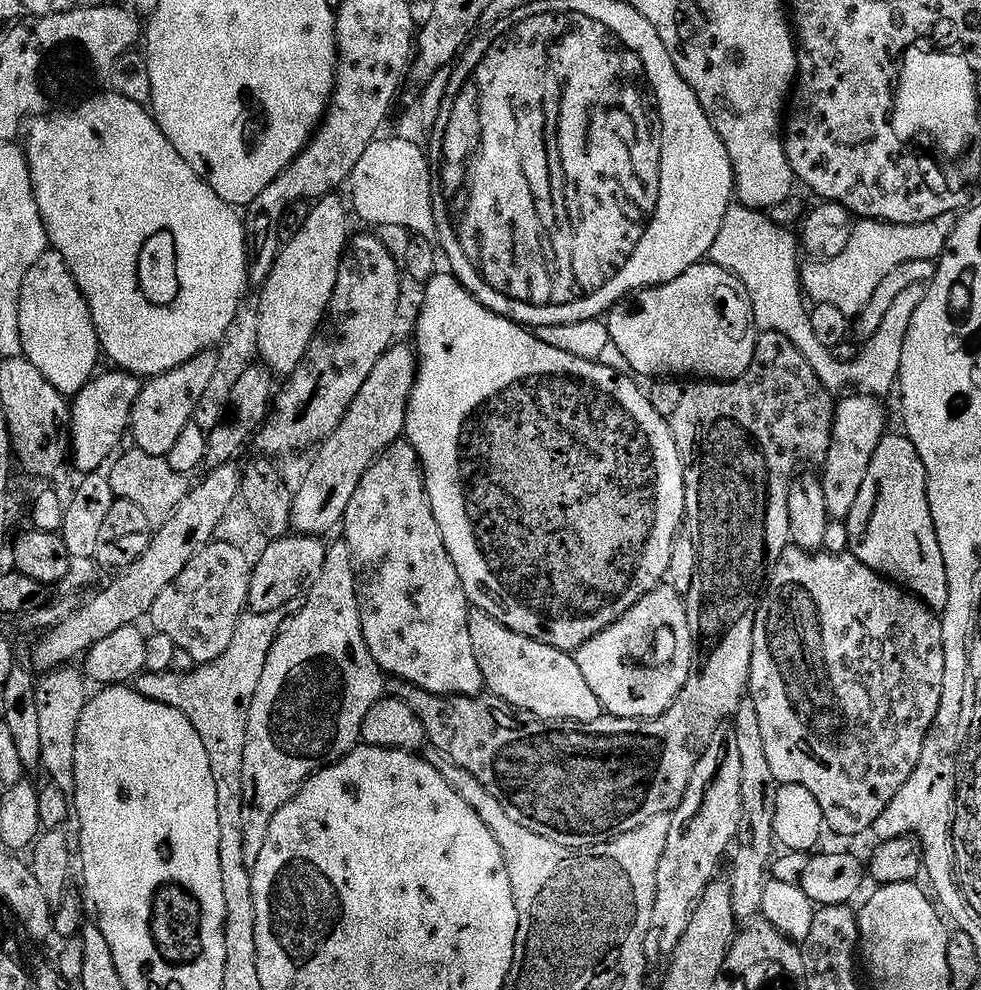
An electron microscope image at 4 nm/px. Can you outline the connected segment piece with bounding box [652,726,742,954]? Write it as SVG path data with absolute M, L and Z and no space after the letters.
M722 726L714 730L714 738L706 746L702 758L696 761L690 786L682 802L671 813L670 838L658 862L656 906L653 929L660 928L660 948L671 954L677 942L686 934L692 911L708 885L717 879L720 859L729 855L740 835L742 822L742 761L739 758L735 727Z

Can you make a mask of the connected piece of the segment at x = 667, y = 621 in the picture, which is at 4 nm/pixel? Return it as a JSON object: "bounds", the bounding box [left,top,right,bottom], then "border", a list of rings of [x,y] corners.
{"bounds":[574,587,694,720],"border":[[[670,587],[655,588],[646,594],[620,620],[615,620],[606,630],[590,638],[574,653],[578,670],[586,678],[590,690],[598,698],[607,715],[631,720],[655,720],[678,698],[686,686],[694,663],[694,641],[688,625],[688,605],[685,597]]]}

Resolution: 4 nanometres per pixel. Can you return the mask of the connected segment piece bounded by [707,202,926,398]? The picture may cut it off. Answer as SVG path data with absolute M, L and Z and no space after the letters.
M734 202L726 210L726 218L722 218L722 230L718 230L718 238L714 238L714 246L710 246L710 250L707 254L707 259L713 264L717 264L719 268L725 268L730 274L734 274L739 280L742 286L746 286L746 290L750 294L750 302L752 303L752 309L754 310L754 322L756 323L757 329L761 333L766 332L777 332L782 334L786 338L790 338L790 342L794 342L794 346L798 346L798 354L802 354L802 358L806 358L806 362L810 362L810 370L814 370L814 374L818 374L818 382L822 382L822 386L826 386L826 390L833 394L844 394L849 390L855 390L860 394L871 394L877 398L884 398L884 395L888 391L897 387L900 378L900 367L902 366L902 346L906 346L906 334L910 330L910 318L914 318L914 310L918 310L918 306L922 306L922 298L926 298L926 287L923 284L918 286L910 286L902 294L898 294L898 298L894 298L894 303L891 304L890 310L886 314L886 318L882 318L882 326L878 326L878 334L874 334L872 339L867 341L859 349L858 362L850 364L841 364L840 359L834 355L833 349L827 348L827 346L818 342L818 337L814 334L813 323L811 321L811 311L809 301L806 299L804 294L804 285L800 282L800 273L802 271L802 260L796 257L796 248L798 252L798 236L795 231L787 232L784 228L779 228L774 221L771 220L771 215L765 214L759 208L747 208L745 204Z

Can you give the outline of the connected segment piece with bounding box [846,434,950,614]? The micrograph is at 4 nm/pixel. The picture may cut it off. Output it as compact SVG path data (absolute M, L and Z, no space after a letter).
M885 435L884 439L880 441L878 450L874 450L874 458L870 458L870 466L866 470L866 482L862 482L862 490L858 490L858 502L854 502L854 510L850 510L848 515L846 521L849 530L848 552L856 556L858 562L870 566L870 570L874 570L879 576L884 576L887 580L891 580L892 583L903 586L912 595L923 600L933 612L943 614L946 610L946 602L950 602L950 582L946 578L946 562L942 562L942 546L938 546L938 534L934 530L934 518L930 514L926 466L922 466L922 458L918 458L918 450L914 450L914 446L908 441L907 435L892 435Z

